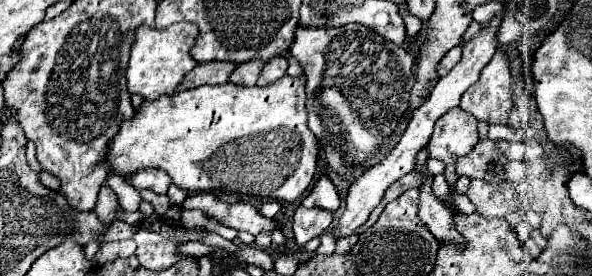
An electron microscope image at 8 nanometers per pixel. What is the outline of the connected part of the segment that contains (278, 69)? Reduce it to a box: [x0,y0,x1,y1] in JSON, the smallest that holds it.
[256,56,288,86]

